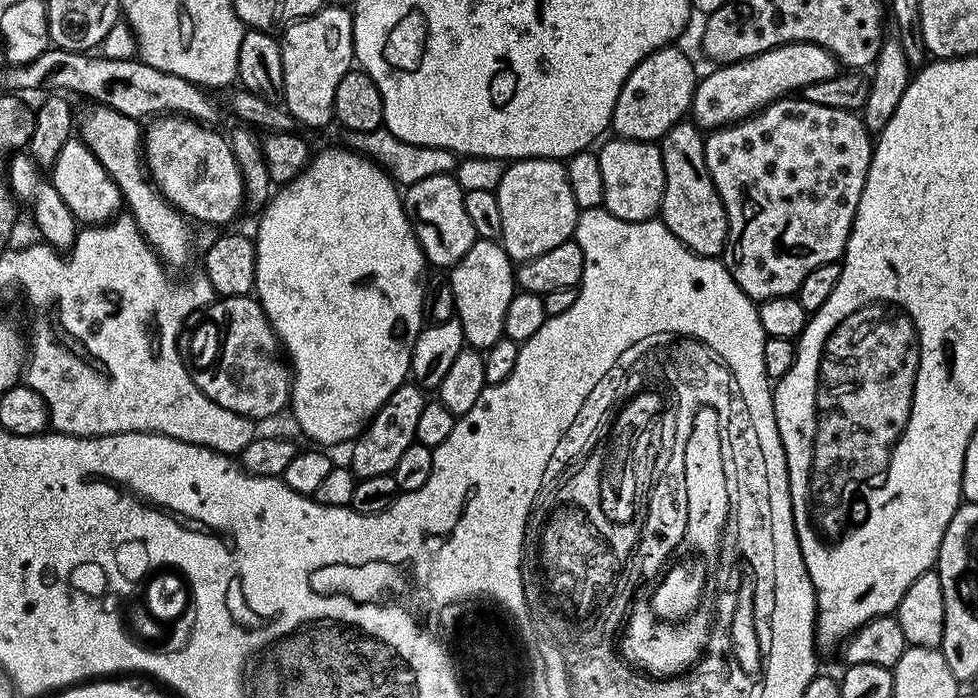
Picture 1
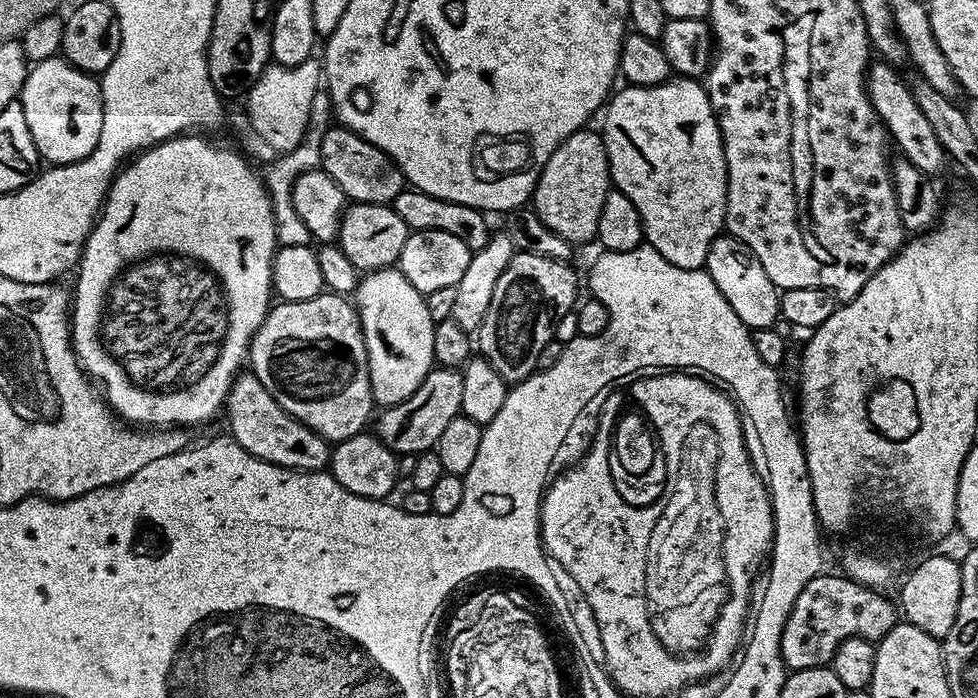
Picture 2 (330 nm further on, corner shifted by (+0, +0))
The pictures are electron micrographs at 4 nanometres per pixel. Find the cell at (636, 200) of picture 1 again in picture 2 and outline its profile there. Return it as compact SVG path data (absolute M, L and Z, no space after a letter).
M672 78L663 84L624 86L618 92L607 101L603 113L602 135L611 183L634 202L644 227L643 239L658 250L666 262L686 270L704 268L710 246L725 227L724 211L728 208L724 143L720 137L718 114L712 108L707 87L696 78Z

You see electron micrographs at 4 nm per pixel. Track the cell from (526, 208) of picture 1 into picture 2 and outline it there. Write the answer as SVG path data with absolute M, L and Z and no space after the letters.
M588 131L570 134L570 138L556 147L536 179L534 193L535 214L550 230L576 246L596 236L604 199L610 190L603 135L599 131Z

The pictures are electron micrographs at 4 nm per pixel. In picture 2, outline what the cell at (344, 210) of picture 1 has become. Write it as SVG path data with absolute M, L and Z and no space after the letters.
M395 267L383 269L371 278L359 281L360 297L354 300L364 330L364 345L368 351L368 377L372 383L372 398L377 405L397 404L432 371L437 356L434 352L436 324L430 318L427 299L406 282Z

